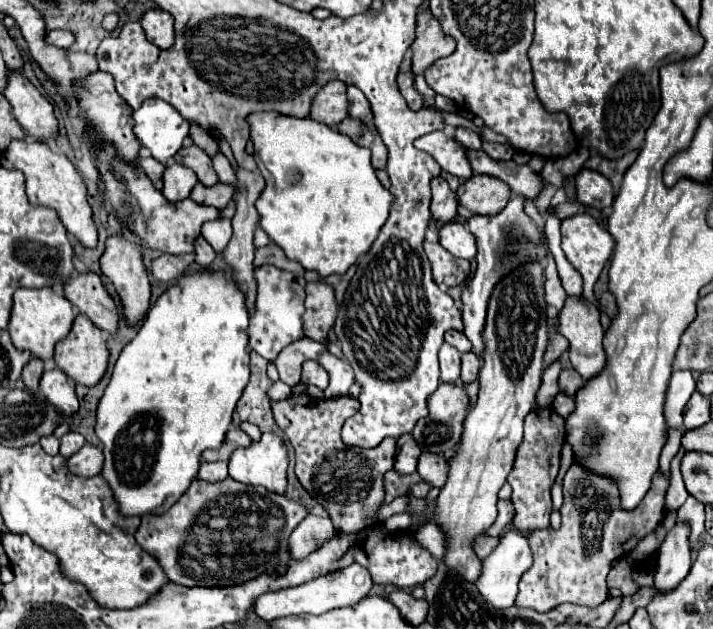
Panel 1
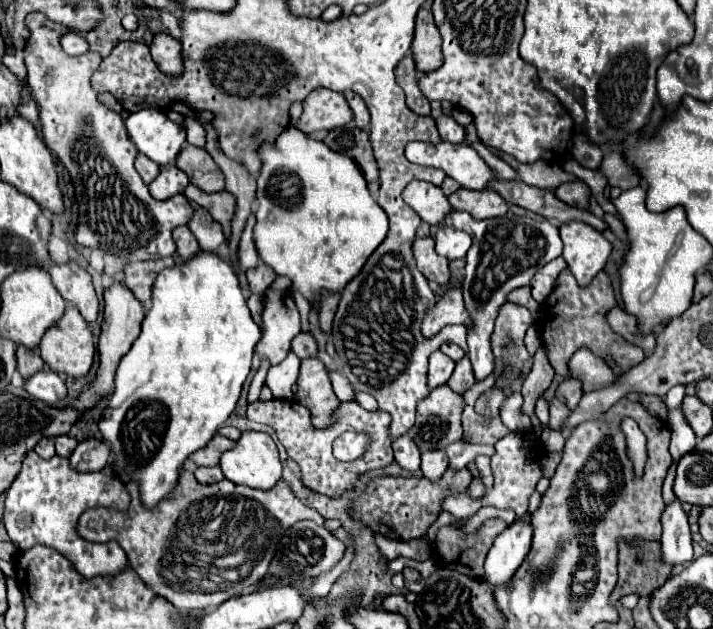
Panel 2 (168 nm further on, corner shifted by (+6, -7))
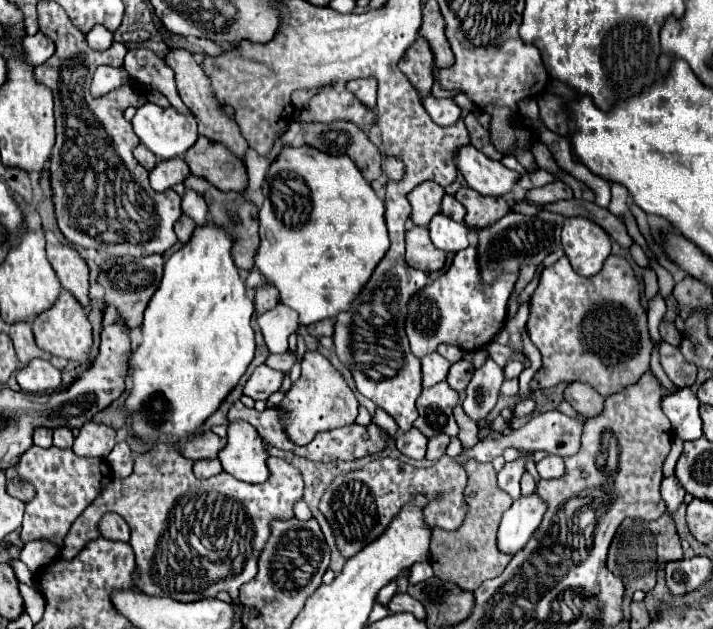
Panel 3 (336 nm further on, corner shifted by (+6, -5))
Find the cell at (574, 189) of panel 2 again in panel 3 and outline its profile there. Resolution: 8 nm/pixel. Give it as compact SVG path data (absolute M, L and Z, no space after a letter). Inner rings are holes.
M554 180L546 186L540 186L540 188L532 188L528 190L526 198L532 202L532 204L548 204L548 202L556 202L556 200L570 200L574 194L570 190L570 186L562 180Z

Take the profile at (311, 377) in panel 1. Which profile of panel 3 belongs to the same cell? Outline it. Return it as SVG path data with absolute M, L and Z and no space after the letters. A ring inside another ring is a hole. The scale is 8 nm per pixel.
M306 352L302 358L302 374L296 384L286 392L286 398L280 402L284 404L286 418L284 426L288 438L294 444L308 444L318 432L328 432L346 424L352 424L358 416L358 400L344 382L342 374L320 354L320 352Z

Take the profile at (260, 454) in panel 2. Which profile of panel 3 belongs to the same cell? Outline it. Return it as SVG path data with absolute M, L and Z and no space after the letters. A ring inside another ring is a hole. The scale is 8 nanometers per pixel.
M244 420L232 422L228 426L228 444L224 450L220 450L218 458L222 460L224 472L242 482L260 484L270 476L270 454L266 450L266 444L256 428Z

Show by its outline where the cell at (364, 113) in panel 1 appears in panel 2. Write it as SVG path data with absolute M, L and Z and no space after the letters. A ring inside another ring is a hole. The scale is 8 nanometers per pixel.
M352 90L350 92L344 92L344 98L348 100L348 104L350 104L352 112L354 112L354 124L358 128L364 128L366 124L370 124L370 112L368 112L364 100L358 94L354 94Z

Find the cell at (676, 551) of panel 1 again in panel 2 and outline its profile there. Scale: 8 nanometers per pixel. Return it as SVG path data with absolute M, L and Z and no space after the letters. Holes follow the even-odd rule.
M674 500L666 504L662 514L662 558L664 562L678 566L692 560L692 538L688 516L682 510L682 502Z

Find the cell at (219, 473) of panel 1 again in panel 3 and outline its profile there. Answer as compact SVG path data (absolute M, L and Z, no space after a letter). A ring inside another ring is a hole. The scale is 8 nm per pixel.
M200 460L200 462L194 462L196 478L212 478L212 476L216 476L220 472L222 472L220 460Z

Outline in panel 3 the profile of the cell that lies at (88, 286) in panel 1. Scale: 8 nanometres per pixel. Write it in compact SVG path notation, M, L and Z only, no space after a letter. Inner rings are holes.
M62 244L62 246L46 246L48 260L62 284L64 290L68 290L86 310L90 308L90 298L88 298L88 266L80 258L80 254Z

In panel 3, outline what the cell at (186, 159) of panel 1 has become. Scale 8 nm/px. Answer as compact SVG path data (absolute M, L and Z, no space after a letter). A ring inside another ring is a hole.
M200 136L184 160L194 176L208 180L218 190L242 192L246 188L246 168L222 144Z

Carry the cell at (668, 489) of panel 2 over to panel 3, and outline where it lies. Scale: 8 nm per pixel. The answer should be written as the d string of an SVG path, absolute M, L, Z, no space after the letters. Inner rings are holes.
M675 437L671 442L671 450L666 457L663 465L663 476L668 477L674 474L676 463L682 454L684 442L680 438Z

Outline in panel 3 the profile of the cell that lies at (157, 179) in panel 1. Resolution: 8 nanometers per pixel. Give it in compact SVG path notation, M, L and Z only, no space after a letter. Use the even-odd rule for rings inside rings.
M142 144L134 150L134 158L136 158L148 172L150 172L150 170L156 166L156 162L158 162L158 158L156 158L148 148L144 148Z

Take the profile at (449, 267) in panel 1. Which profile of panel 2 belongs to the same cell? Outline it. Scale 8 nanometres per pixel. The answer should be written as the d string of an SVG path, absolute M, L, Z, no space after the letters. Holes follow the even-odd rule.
M430 236L416 238L412 244L412 254L416 260L418 270L424 274L424 278L432 284L444 286L450 280L448 260L444 256L438 256L434 250L434 240Z

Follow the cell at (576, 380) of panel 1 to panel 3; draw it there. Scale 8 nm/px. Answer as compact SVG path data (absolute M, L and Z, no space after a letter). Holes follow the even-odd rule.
M572 382L568 384L568 388L564 390L564 400L578 412L584 414L588 418L594 418L604 404L604 398L588 384L582 382Z

